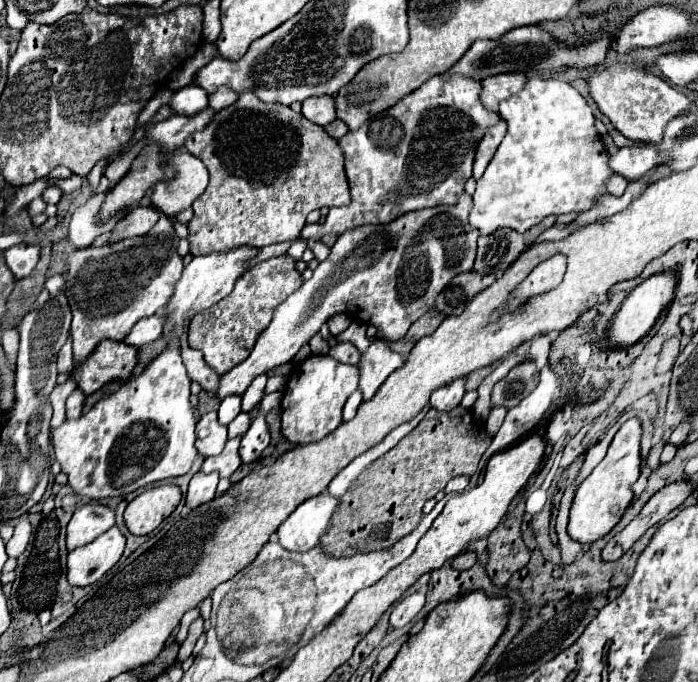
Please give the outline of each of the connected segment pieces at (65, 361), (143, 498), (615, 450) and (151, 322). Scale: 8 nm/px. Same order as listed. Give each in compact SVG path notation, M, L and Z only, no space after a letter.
M69 339L57 355L57 371L59 373L69 373L71 369L73 369L73 351L71 351L71 339Z
M157 485L139 493L125 509L125 525L133 535L147 535L169 517L181 501L177 485Z
M637 417L627 419L617 435L613 437L609 451L605 459L591 471L591 475L577 487L573 505L571 505L571 517L569 517L569 537L573 541L579 541L581 545L593 543L601 537L605 537L623 517L627 505L633 499L633 483L639 479L641 471L641 435L643 425Z
M151 315L147 319L139 319L139 323L135 323L135 327L127 333L125 343L133 345L133 347L141 347L145 343L155 341L163 331L163 319L159 315Z

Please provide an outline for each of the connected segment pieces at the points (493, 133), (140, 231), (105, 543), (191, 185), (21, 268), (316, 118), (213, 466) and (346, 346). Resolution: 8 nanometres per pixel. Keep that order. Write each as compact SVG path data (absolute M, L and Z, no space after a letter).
M501 119L497 125L493 125L493 127L485 133L485 137L481 139L481 143L479 143L479 147L477 147L477 155L475 155L475 163L473 163L473 179L479 179L479 177L483 175L483 171L485 171L485 167L489 165L493 153L497 151L499 143L501 143L503 137L505 137L505 131L507 131L507 125L505 125L505 121Z
M135 207L131 209L123 219L119 219L115 223L115 227L111 229L111 237L105 245L123 241L125 237L137 237L137 235L145 235L159 219L159 211L151 209L151 207Z
M113 525L109 531L99 535L93 543L69 551L67 579L71 585L85 587L101 579L123 555L125 535Z
M187 151L175 153L167 167L175 167L175 175L153 187L151 205L165 215L177 215L205 191L209 175L205 165Z
M19 243L9 247L7 251L3 251L5 263L11 269L15 279L23 279L27 277L33 267L37 265L39 259L39 245L27 245L27 243Z
M323 95L323 97L305 99L301 113L303 113L309 121L325 127L327 123L331 123L331 121L335 119L335 103L333 103L333 97Z
M235 437L235 439L229 439L225 443L225 449L215 455L215 457L207 457L205 463L203 463L203 471L205 473L211 473L211 471L217 471L221 477L231 477L235 473L235 469L241 465L241 457L237 453L239 449L239 441L241 437Z
M337 343L335 347L331 347L329 355L341 363L349 363L349 365L357 365L361 359L361 353L357 351L357 347L353 343Z

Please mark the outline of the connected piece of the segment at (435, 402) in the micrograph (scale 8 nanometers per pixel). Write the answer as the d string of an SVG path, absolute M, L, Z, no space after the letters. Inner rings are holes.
M455 379L453 383L449 383L447 387L437 389L431 395L431 407L437 409L439 413L443 411L451 411L453 407L457 407L465 395L465 387L463 387L465 379Z

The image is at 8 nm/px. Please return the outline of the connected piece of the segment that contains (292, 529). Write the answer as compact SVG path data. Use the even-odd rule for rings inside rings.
M327 491L313 499L307 499L277 529L279 543L287 551L309 551L317 547L321 535L325 535L331 525L337 505L339 501Z

